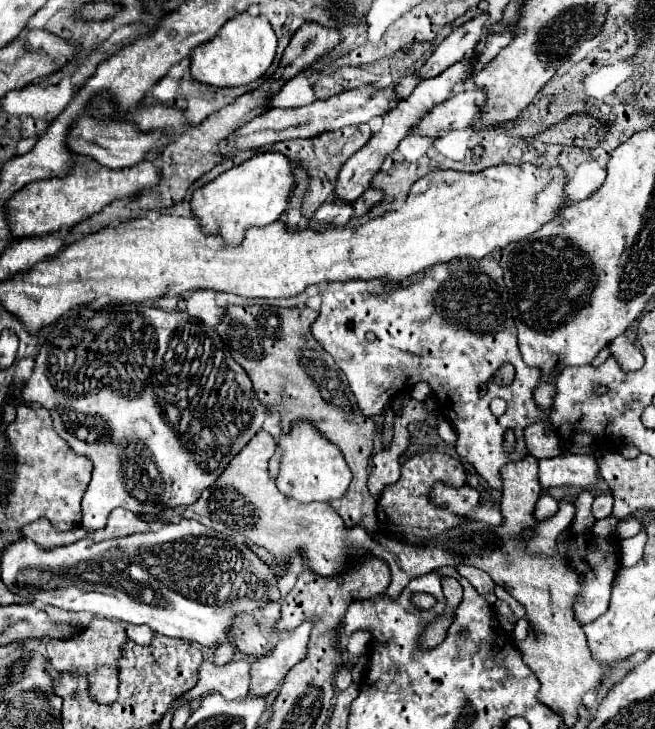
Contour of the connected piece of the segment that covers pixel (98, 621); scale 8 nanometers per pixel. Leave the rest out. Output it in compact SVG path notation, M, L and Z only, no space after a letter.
M91 618L85 630L81 630L73 638L49 640L47 656L59 674L87 672L91 700L95 700L97 704L111 704L119 698L119 660L123 658L125 644L127 644L127 632L121 622L111 622L105 618Z

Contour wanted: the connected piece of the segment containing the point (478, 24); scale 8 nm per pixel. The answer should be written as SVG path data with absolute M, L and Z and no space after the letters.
M481 12L477 18L471 18L465 24L455 26L451 34L435 48L433 56L425 62L425 68L419 70L421 78L433 78L441 74L445 68L449 68L451 64L469 58L481 40L481 30L487 18L489 12Z

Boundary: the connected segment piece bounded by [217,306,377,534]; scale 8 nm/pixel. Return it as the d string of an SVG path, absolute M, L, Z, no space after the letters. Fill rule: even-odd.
M227 306L217 332L225 344L229 344L229 352L237 364L245 368L249 378L253 380L253 388L257 398L271 410L281 414L281 428L289 430L289 424L295 418L309 418L319 428L321 434L339 444L351 472L353 480L343 498L331 500L329 506L343 518L347 528L365 526L371 534L377 532L377 516L375 516L375 498L367 488L367 466L373 452L373 436L375 422L359 412L353 402L339 400L355 400L351 394L349 382L345 374L337 368L335 360L319 342L311 336L309 328L317 312L311 308L277 308L277 306Z

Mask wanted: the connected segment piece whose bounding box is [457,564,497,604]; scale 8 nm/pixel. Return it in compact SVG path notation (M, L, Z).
M469 564L457 566L457 572L459 572L463 578L467 578L467 580L473 584L473 588L475 588L487 602L495 604L495 600L497 600L497 596L495 596L495 582L489 578L487 572L475 570L475 566L469 566Z

